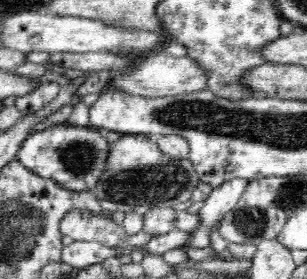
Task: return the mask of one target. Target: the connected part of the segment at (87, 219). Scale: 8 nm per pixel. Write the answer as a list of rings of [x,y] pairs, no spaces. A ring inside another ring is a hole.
[[[80,209],[66,213],[59,228],[63,236],[72,238],[74,242],[98,241],[110,248],[123,243],[129,237],[123,226],[117,226],[110,217],[102,217]]]

